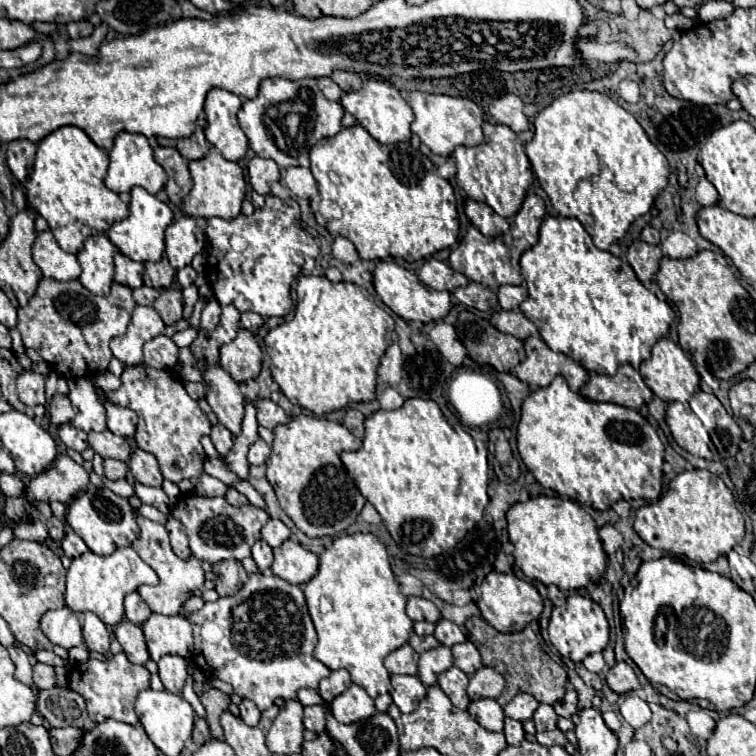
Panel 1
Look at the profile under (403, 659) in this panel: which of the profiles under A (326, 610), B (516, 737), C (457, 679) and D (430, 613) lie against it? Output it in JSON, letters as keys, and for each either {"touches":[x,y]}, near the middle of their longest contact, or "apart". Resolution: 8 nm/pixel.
{"A":{"touches":[388,654]},"B":"apart","C":"apart","D":"apart"}

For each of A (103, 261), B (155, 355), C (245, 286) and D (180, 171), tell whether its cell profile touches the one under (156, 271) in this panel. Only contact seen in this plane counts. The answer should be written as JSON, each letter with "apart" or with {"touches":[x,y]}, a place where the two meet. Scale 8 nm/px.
{"A":"apart","B":"apart","C":"apart","D":"apart"}

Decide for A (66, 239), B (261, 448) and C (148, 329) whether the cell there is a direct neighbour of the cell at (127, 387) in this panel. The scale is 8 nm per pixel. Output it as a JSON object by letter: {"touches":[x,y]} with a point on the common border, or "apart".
{"A":"apart","B":"apart","C":{"touches":[134,365]}}

